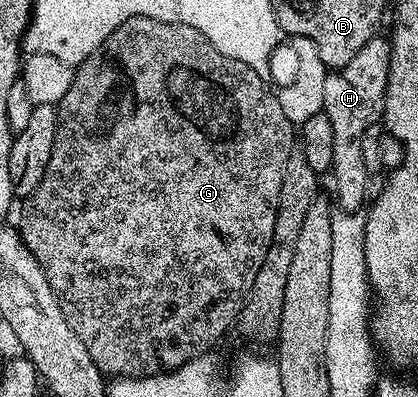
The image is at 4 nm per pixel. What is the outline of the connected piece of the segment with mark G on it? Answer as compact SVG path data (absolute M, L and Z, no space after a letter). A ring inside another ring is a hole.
M135 16L122 22L122 26L118 26L118 30L114 30L114 34L110 34L110 38L106 38L102 48L83 60L75 69L70 90L66 90L60 103L55 105L55 110L54 150L50 150L50 162L42 174L42 182L38 182L38 186L30 195L23 197L21 204L24 205L20 208L20 224L18 223L20 236L24 240L25 246L30 250L30 254L34 254L38 266L42 266L42 270L46 274L46 282L50 282L50 286L58 298L58 306L62 310L70 330L74 330L74 334L78 334L82 346L86 346L86 350L90 350L90 358L94 358L101 374L108 378L135 378L154 376L157 372L180 368L193 356L207 353L211 349L208 347L232 323L233 327L241 315L239 312L240 307L244 304L244 296L246 300L246 297L251 293L252 283L262 266L262 258L266 258L266 250L270 246L274 234L274 218L278 214L278 198L282 194L282 166L286 166L286 158L290 158L294 151L294 125L290 122L290 118L286 118L286 114L282 114L282 106L278 106L276 93L266 83L265 77L249 72L247 68L237 64L236 61L226 58L221 52L214 50L214 46L210 46L210 42L202 34L198 34L198 30L194 30L194 26L179 22L162 22L145 16Z

